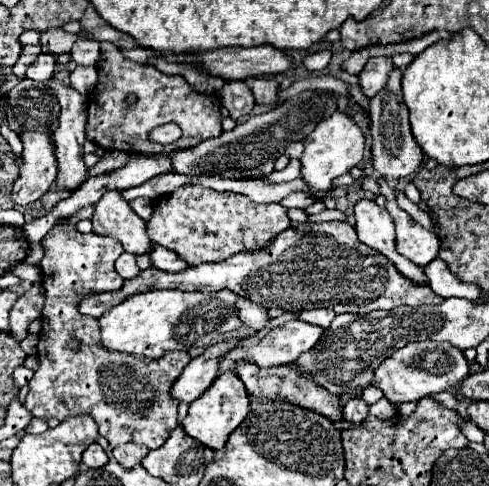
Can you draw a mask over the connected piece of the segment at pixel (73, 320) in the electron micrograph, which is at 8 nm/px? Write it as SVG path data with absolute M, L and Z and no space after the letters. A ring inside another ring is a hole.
M57 221L43 239L45 257L41 261L41 269L45 307L41 317L43 329L37 345L39 369L29 381L25 407L33 413L33 417L55 417L59 421L87 413L95 419L99 435L103 435L111 447L133 441L149 449L157 449L179 425L179 401L169 397L169 389L191 357L187 351L169 351L161 359L145 359L103 349L99 343L99 321L95 317L81 315L79 303L87 295L121 289L125 279L117 275L113 263L123 253L123 247L115 239L79 233L75 227L61 227L59 223L61 221ZM69 337L81 339L81 349L69 349Z

